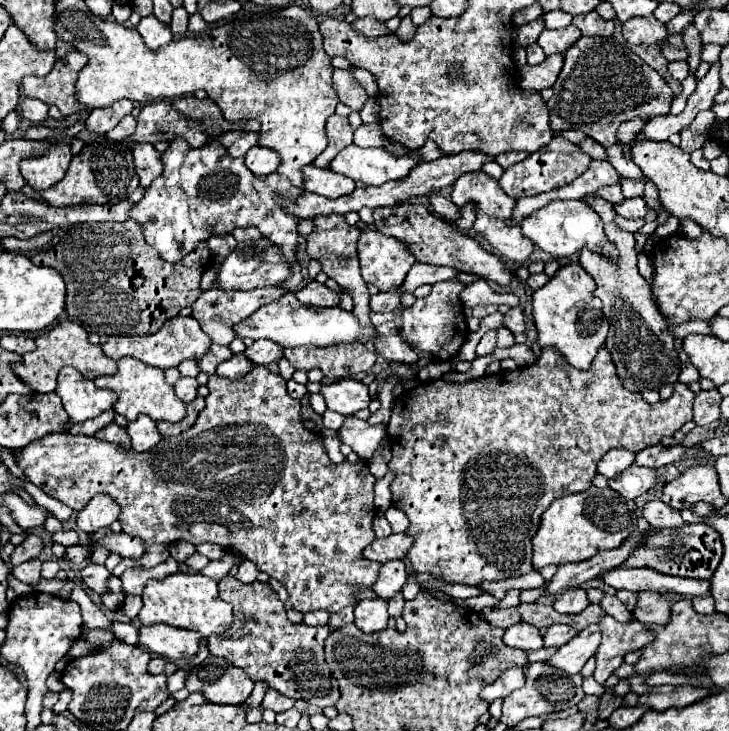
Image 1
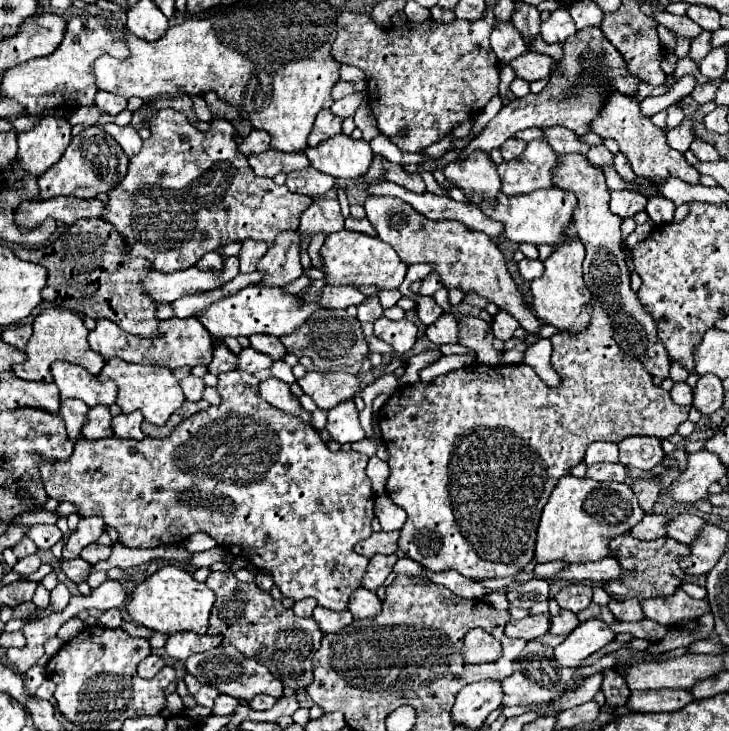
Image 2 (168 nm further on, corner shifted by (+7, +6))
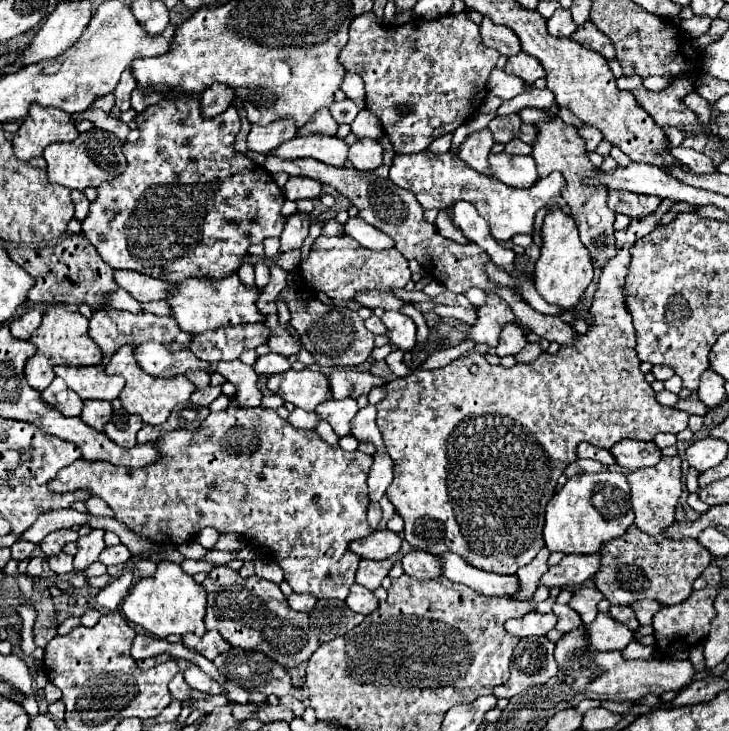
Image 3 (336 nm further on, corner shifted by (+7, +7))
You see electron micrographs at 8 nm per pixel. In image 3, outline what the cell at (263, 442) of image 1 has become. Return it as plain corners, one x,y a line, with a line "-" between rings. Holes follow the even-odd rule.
231,399
231,405
229,405
227,411
211,413
205,419
205,429
173,431
173,433
161,437
157,447
161,447
161,459
157,459
157,463
153,463
153,467
143,467
143,469
137,469
137,471
133,471
129,467
113,467
111,463
93,463
93,461
79,459
77,463
73,463
73,465
69,465
69,467
65,467
57,473
57,477
51,481
51,489
55,493
89,489
93,495
101,497
115,511
117,521
121,521
133,533
137,533
139,537
143,537
151,543
181,545
181,543
193,541
199,535
199,531
205,529
205,527
215,527
221,533
245,535
249,539
249,543
259,547
259,551
265,551
267,555
271,553
271,559
285,571
285,581
293,587
295,593
311,593
317,599
345,599
349,595
349,589
355,583
355,573
357,573
357,565
359,565
361,559
357,555
351,555
351,551
347,547
353,539
361,539
361,537
367,537
371,533
369,523
367,523
367,507
369,507
367,475
369,475
369,469
373,465
371,455
365,455
361,451
347,453
339,445
329,445
323,439
319,439
319,435
315,431
301,431
301,429
291,427
289,421
281,419
273,409
261,409
261,407
243,409
243,407
235,405
235,399

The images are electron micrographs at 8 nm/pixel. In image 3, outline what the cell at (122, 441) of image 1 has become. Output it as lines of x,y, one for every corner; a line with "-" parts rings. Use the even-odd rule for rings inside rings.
85,399
79,419
81,419
85,425
97,429
97,431
103,431
105,423
109,421
109,415
111,415
111,403
109,403
109,401

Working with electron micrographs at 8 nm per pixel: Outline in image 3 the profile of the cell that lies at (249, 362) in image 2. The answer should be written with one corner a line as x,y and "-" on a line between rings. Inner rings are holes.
269,353
257,359
257,363
253,365
257,375
273,375
273,373
283,373
287,369
291,369
291,363
287,361
287,357
277,355
277,353

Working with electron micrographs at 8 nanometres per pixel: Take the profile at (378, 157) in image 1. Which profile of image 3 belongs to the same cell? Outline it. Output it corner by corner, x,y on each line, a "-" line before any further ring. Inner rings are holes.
295,135
293,139
281,143
273,149
273,155
281,159
317,159
321,163
343,167
347,161
347,143
331,135

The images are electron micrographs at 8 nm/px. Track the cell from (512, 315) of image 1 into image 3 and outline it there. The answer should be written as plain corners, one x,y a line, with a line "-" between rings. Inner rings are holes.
509,325
505,327
505,331
501,333
501,343
497,345
497,355
499,357
507,357
507,355
517,355
523,347
525,347
527,339
523,335
523,331
519,329
519,325

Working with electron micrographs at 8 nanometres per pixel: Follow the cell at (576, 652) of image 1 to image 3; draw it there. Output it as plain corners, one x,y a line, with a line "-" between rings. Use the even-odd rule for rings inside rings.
599,613
597,619
589,625
589,641
593,643
595,651
623,651
633,641
633,631
607,613

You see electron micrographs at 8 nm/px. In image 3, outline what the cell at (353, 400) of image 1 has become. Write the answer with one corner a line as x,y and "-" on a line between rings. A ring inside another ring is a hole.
289,369
285,373
269,375
267,387
273,395
279,395
283,397
283,401
289,401
305,411
313,411
319,403
329,399
327,377
323,373
315,373
309,369

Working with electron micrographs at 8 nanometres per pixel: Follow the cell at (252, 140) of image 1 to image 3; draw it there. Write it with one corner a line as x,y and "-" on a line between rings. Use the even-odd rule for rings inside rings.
279,119
267,125
253,125
247,137
247,145
251,151
269,153
279,143
285,143
297,135
297,125
293,119

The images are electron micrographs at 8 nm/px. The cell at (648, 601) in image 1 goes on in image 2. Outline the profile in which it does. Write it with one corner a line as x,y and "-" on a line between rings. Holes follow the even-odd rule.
677,588
671,596
641,600
641,608
645,618
651,618
665,626
677,626
685,620
697,620
699,616
709,612
707,600
689,598
681,588

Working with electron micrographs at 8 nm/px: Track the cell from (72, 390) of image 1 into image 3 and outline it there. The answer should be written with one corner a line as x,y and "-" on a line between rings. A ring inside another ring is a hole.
103,365
89,367
55,367
55,375
61,377
69,389
73,389
81,399
103,399
113,401
123,391
125,379
105,375

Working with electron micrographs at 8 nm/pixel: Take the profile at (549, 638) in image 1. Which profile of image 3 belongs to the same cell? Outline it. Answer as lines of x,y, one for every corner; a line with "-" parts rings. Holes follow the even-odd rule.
555,603
555,605
553,605
553,613
555,613
555,617
557,617
555,629
561,631
561,633
573,631
573,627
579,627
579,625
583,623
581,617
579,617
569,605
559,605
559,603

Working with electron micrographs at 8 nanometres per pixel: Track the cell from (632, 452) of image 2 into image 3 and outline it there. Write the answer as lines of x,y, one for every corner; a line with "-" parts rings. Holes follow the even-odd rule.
625,439
617,445
613,445
611,455
615,457
615,463
619,467
627,469
641,469
641,467
653,467
661,459
661,451
653,441
633,441

